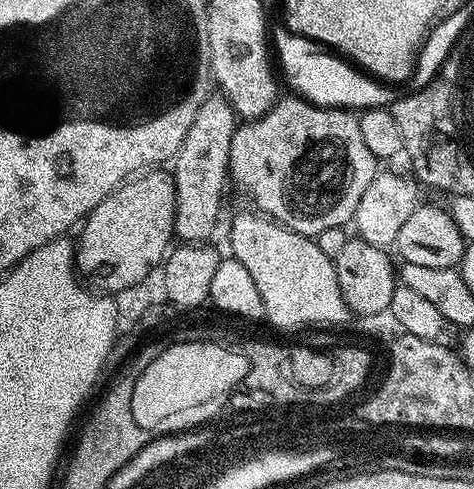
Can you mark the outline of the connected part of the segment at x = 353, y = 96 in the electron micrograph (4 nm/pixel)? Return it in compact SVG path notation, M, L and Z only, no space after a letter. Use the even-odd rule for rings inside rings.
M278 25L272 31L272 47L281 78L291 87L295 96L304 98L318 107L341 107L343 109L389 108L396 98L395 88L379 81L375 76L359 69L341 54L323 49L313 39L294 35L285 26Z

